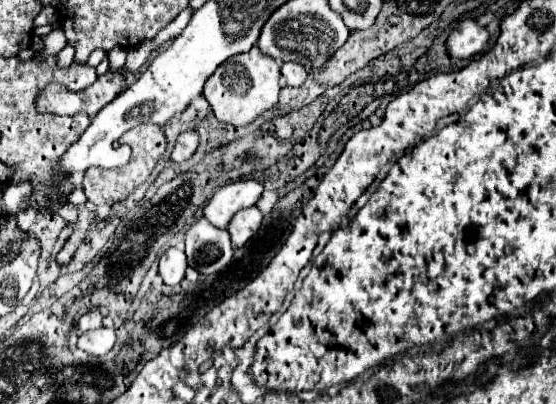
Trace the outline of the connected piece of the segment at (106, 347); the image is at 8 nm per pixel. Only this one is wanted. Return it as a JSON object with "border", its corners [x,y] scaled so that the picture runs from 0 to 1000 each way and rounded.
{"border":[[[194,812],[162,817],[140,837],[140,861],[165,876],[165,881],[187,881],[201,866],[205,842],[209,842],[205,817],[194,817]]]}

